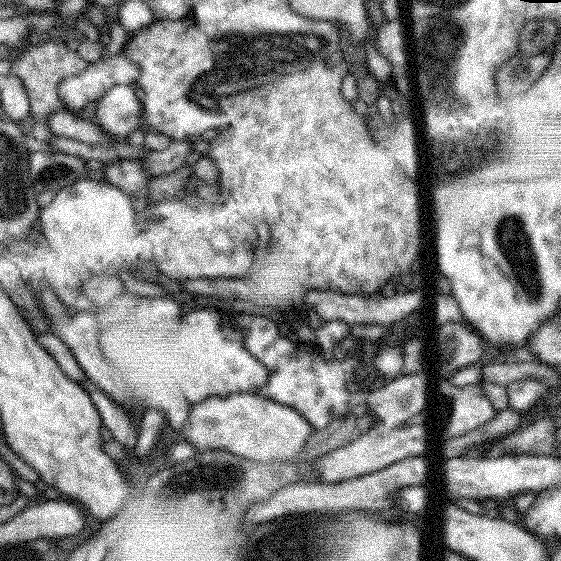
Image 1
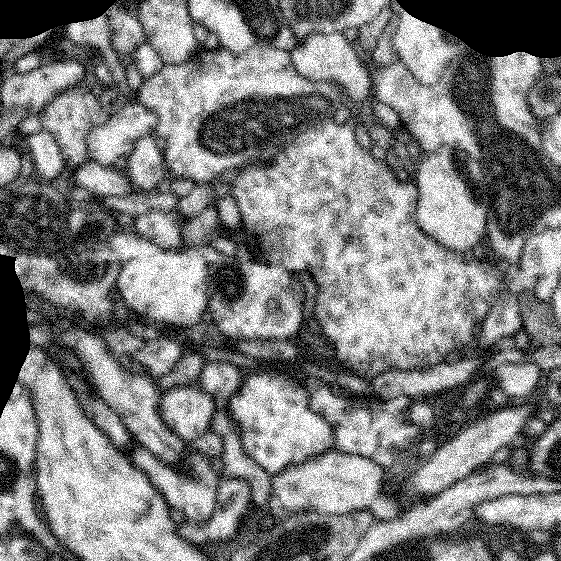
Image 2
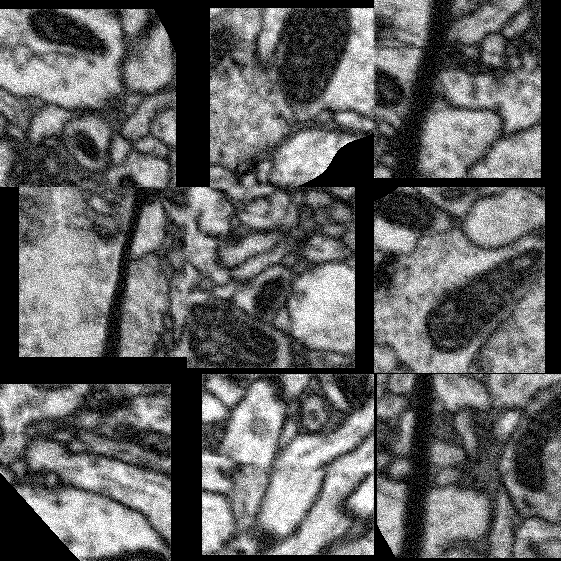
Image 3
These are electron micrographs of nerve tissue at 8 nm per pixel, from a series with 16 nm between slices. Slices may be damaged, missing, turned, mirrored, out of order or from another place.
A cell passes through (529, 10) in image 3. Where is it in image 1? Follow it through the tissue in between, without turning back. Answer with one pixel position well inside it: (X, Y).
(375, 333)

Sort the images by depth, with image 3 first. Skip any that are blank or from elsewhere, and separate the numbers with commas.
3, 1, 2

